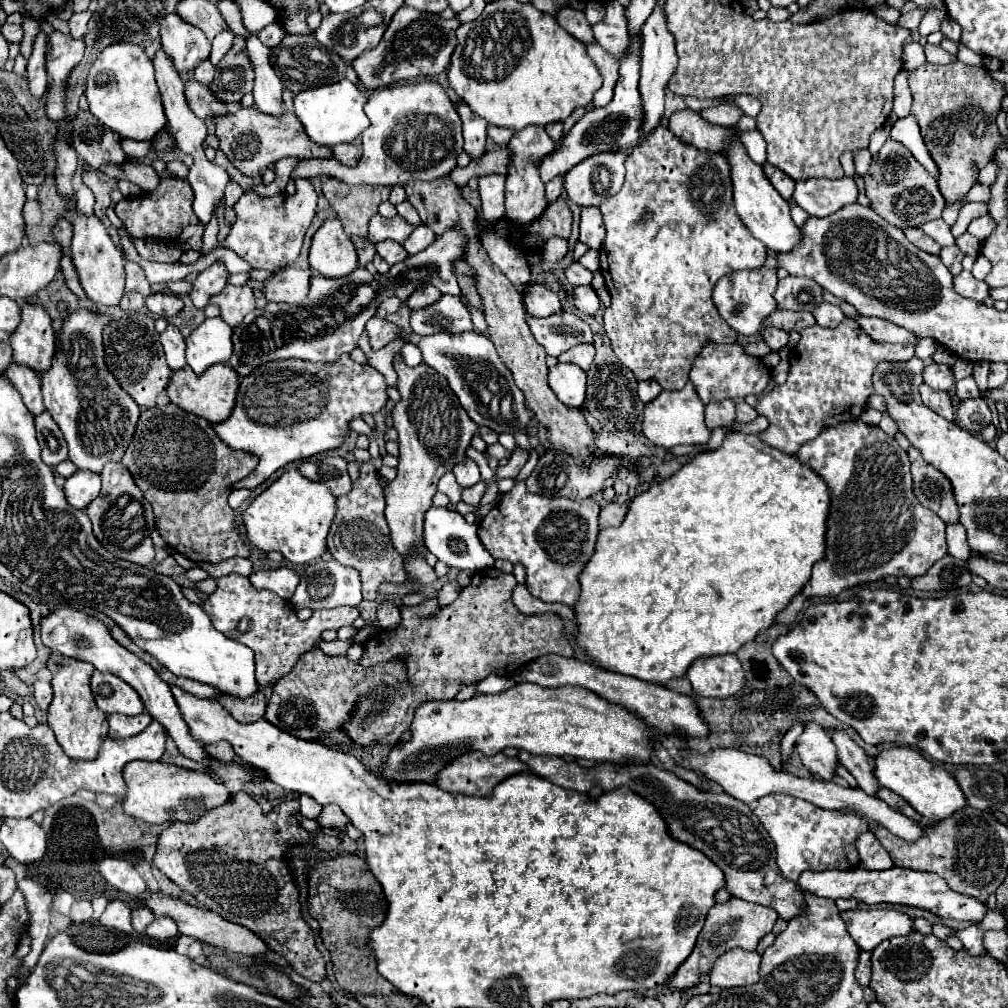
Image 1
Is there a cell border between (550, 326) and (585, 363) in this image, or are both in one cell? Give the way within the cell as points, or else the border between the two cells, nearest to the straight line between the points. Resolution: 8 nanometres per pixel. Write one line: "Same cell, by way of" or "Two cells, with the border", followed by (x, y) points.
Two cells, with the border (556, 357), (559, 357), (561, 353), (564, 353), (565, 351), (568, 351), (569, 349), (576, 347), (577, 345), (583, 343), (593, 344)

